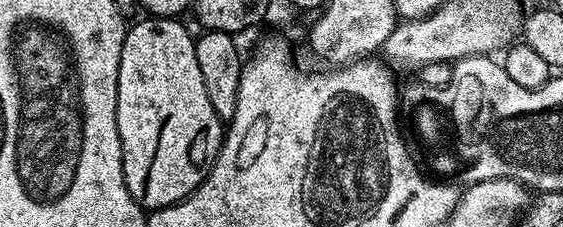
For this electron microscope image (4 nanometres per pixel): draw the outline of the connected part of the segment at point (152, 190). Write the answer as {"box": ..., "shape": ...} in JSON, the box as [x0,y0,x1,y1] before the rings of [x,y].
{"box":[116,17,224,211],"shape":[[[154,17],[142,21],[139,25],[131,24],[126,31],[124,47],[120,55],[120,67],[118,68],[118,110],[116,111],[116,123],[118,124],[118,138],[122,144],[122,170],[126,186],[135,201],[142,206],[143,210],[153,211],[162,209],[165,205],[177,205],[189,197],[199,185],[202,184],[210,168],[214,166],[214,161],[218,157],[218,151],[222,147],[224,140],[224,123],[216,115],[212,107],[212,99],[208,99],[208,87],[204,87],[204,75],[200,75],[200,63],[196,63],[196,51],[194,50],[195,38],[190,37],[190,33],[178,22],[178,19],[169,17]]]}

